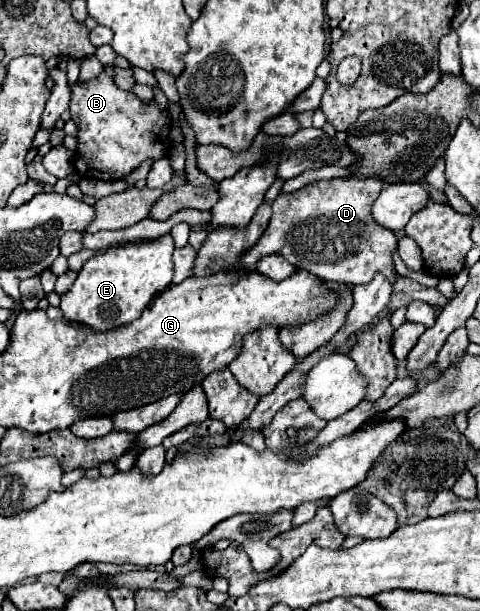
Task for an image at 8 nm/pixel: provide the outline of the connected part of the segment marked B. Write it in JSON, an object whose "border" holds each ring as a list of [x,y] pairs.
{"border":[[[108,67],[92,81],[74,87],[70,113],[78,125],[78,151],[74,167],[82,177],[112,181],[124,179],[142,161],[158,161],[170,151],[172,119],[166,109],[160,109],[156,99],[144,103],[132,91],[118,89],[108,79]]]}

